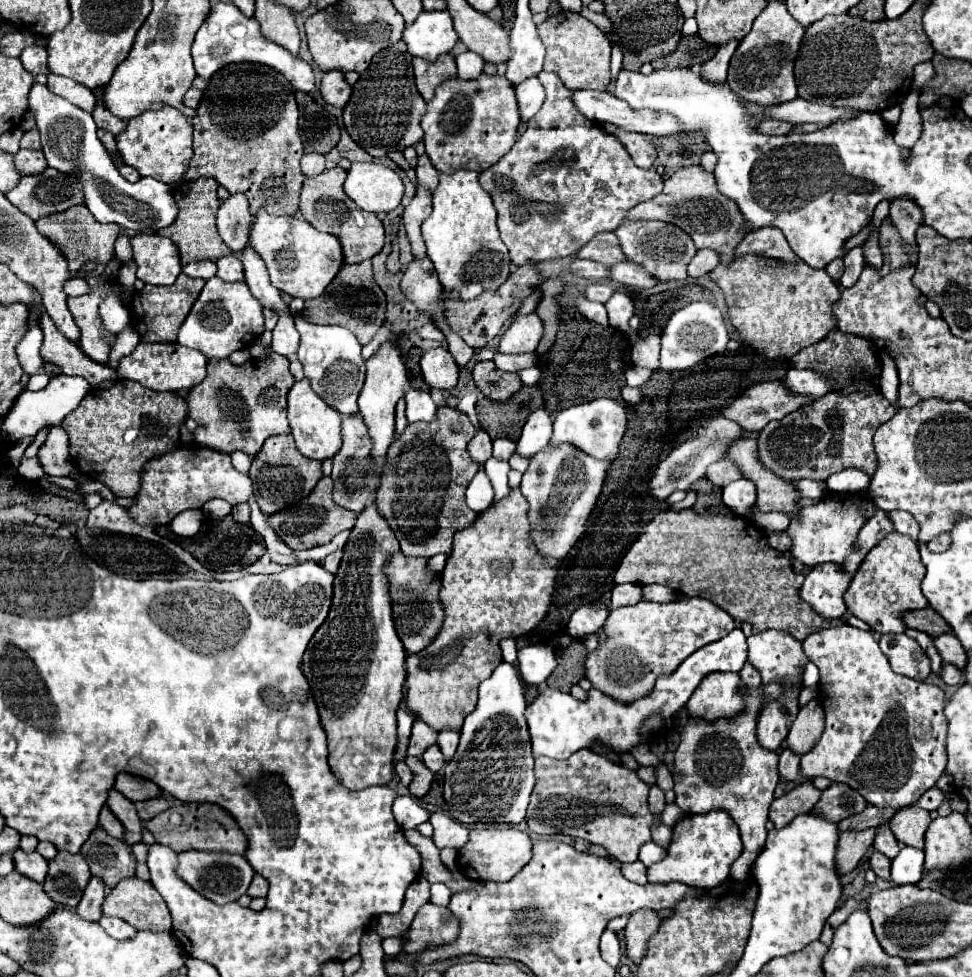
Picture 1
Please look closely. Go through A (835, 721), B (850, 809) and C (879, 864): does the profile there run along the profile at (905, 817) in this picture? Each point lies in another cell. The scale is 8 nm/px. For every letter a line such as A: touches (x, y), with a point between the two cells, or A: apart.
A: touches (906, 806)
B: apart
C: apart

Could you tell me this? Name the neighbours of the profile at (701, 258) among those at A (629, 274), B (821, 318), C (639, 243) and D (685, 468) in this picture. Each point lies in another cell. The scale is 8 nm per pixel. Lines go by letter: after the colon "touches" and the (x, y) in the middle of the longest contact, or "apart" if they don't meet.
A: apart
B: touches (714, 268)
C: touches (689, 262)
D: apart

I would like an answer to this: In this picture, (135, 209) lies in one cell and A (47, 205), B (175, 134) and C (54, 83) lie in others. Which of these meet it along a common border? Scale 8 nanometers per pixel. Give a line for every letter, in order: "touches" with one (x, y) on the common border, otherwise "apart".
A: touches (72, 174)
B: touches (158, 180)
C: touches (67, 100)

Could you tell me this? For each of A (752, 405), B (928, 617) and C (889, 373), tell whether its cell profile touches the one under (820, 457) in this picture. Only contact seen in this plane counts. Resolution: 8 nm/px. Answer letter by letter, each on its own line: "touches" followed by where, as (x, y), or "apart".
A: touches (784, 416)
B: apart
C: touches (887, 399)

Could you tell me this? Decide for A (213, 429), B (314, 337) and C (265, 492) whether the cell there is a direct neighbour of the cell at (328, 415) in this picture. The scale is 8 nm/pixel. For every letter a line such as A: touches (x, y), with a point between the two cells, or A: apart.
A: touches (287, 407)
B: touches (322, 398)
C: touches (301, 452)

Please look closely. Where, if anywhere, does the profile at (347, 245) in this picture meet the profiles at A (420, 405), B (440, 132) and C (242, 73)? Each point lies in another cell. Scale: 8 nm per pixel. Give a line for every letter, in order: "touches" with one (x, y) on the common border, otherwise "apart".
A: apart
B: apart
C: touches (299, 195)

